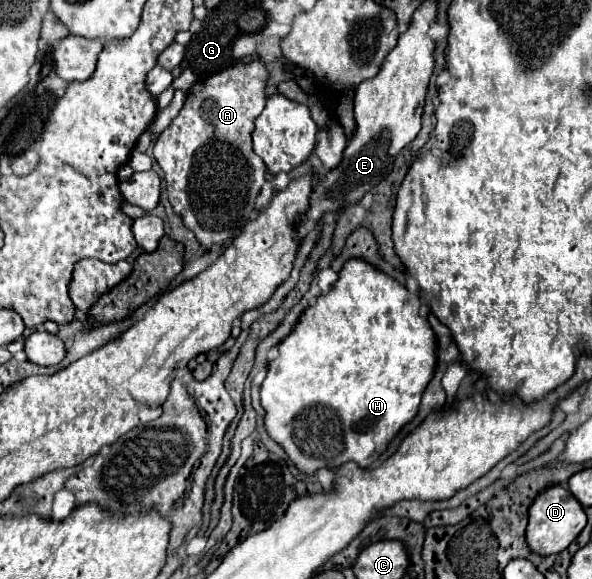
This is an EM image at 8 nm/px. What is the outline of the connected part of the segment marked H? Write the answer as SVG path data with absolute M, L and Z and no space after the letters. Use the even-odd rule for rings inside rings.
M348 259L342 267L342 271L338 273L338 281L334 283L334 287L328 293L322 293L316 299L316 305L308 307L302 317L298 319L294 331L278 345L278 357L268 365L268 375L260 387L260 397L262 397L262 407L266 409L266 429L268 435L280 443L288 457L296 463L296 467L304 473L314 473L320 467L328 467L328 469L336 469L340 465L344 465L346 461L354 461L360 467L370 467L380 453L386 449L388 441L406 425L410 423L416 413L418 413L418 405L422 399L422 393L426 389L426 385L430 383L430 379L434 377L434 369L436 369L436 335L434 329L430 327L428 319L420 317L420 297L412 295L404 285L400 285L394 277L386 275L384 271L376 271L374 265L370 267L370 263L362 263L364 259Z

